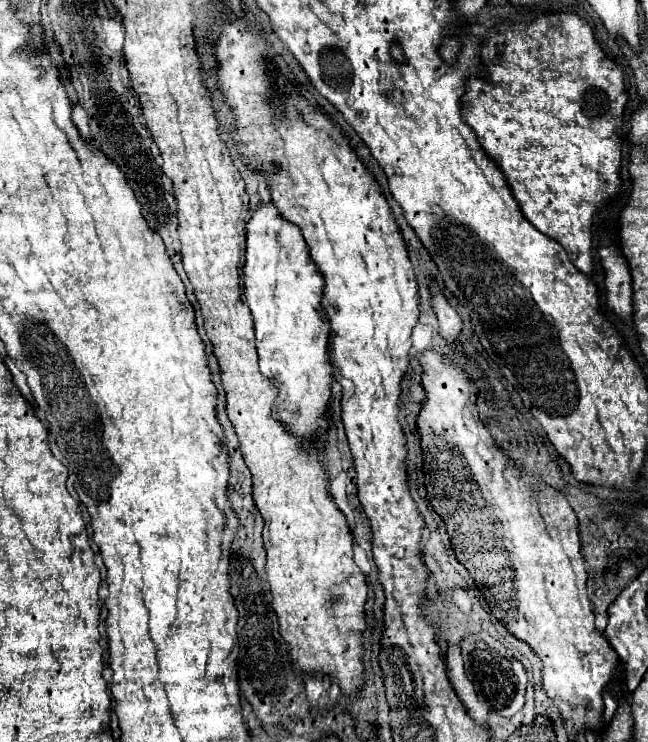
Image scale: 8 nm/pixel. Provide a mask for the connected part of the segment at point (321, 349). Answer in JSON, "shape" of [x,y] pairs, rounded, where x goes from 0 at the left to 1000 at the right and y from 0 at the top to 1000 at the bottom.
{"shape":[[[415,270],[415,272],[400,272],[400,280],[390,286],[387,296],[381,299],[381,337],[378,337],[378,358],[375,358],[375,385],[378,385],[378,404],[381,404],[381,412],[390,423],[390,431],[394,431],[394,453],[397,453],[397,477],[400,477],[400,499],[406,507],[418,509],[421,518],[431,523],[431,536],[424,542],[427,547],[427,563],[446,577],[446,582],[455,582],[455,588],[461,588],[465,593],[477,593],[477,590],[489,590],[492,588],[492,580],[495,577],[505,577],[505,563],[498,561],[505,555],[505,544],[508,544],[508,536],[511,536],[511,515],[514,515],[514,499],[511,499],[511,491],[508,491],[508,474],[505,474],[505,466],[508,466],[508,431],[495,415],[495,402],[498,402],[498,372],[492,367],[492,361],[486,358],[486,353],[480,350],[477,345],[477,334],[468,323],[468,315],[465,315],[465,307],[449,302],[446,296],[440,296],[431,283],[424,280],[424,275]]]}

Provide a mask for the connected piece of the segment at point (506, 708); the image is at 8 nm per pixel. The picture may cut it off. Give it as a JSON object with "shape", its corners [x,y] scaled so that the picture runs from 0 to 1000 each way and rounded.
{"shape":[[[748,849],[721,854],[711,863],[711,876],[715,876],[715,889],[718,889],[718,908],[730,919],[739,946],[752,949],[755,957],[767,960],[770,965],[789,968],[792,962],[798,962],[810,949],[813,916],[810,916],[807,895],[798,887],[792,887],[782,879],[782,873],[773,865],[761,863],[755,852]]]}

